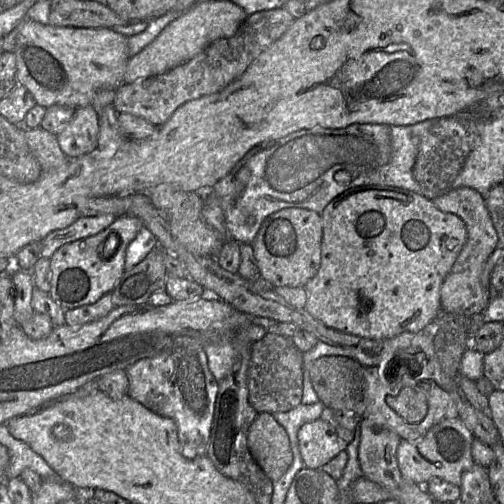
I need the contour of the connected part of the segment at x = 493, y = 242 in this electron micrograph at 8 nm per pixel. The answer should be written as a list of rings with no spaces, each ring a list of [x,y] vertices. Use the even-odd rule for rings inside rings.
[[[460,187],[431,201],[440,211],[458,216],[465,223],[467,231],[466,242],[441,286],[441,311],[465,316],[481,314],[492,298],[492,293],[481,283],[481,275],[498,242],[485,198],[472,188]]]

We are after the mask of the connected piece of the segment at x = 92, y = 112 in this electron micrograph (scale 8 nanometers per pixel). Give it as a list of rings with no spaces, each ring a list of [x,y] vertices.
[[[91,105],[80,107],[71,121],[57,134],[67,157],[79,157],[97,149],[99,114]]]

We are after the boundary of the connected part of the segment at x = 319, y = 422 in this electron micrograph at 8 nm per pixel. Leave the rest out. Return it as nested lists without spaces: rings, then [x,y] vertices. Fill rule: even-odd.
[[[321,418],[302,425],[298,431],[298,441],[305,467],[318,470],[345,451],[348,445],[335,429]]]

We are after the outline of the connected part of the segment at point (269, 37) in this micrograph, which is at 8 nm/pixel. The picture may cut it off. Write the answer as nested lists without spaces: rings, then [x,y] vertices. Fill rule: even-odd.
[[[284,8],[257,11],[245,19],[231,37],[212,42],[202,52],[171,70],[153,77],[123,83],[113,106],[119,113],[129,113],[162,126],[184,103],[216,93],[240,77],[250,64],[291,26],[295,18]]]

